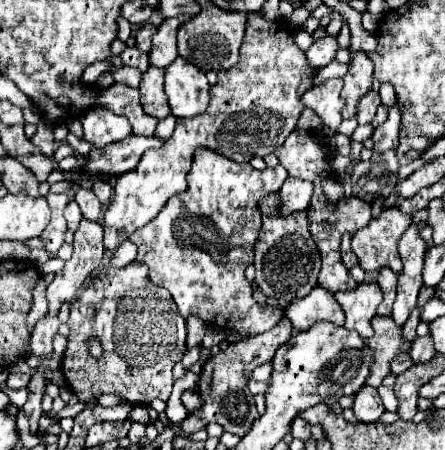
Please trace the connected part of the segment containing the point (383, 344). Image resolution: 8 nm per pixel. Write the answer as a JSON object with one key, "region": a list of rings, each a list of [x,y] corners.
{"region":[[[375,316],[371,320],[375,334],[367,340],[367,346],[375,350],[375,362],[365,384],[377,388],[389,374],[389,364],[399,352],[407,352],[411,342],[403,340],[403,328],[395,324],[391,316]]]}

